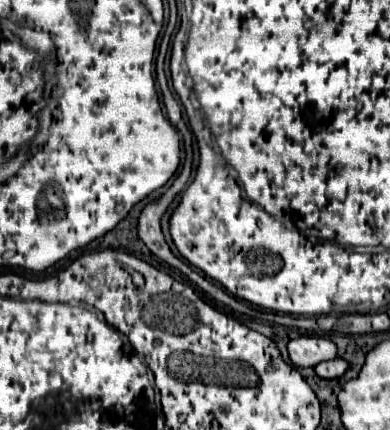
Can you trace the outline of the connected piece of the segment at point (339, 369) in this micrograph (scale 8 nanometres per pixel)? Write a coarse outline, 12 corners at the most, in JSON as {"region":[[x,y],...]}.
{"region":[[343,358],[317,364],[319,378],[339,378],[349,364]]}

